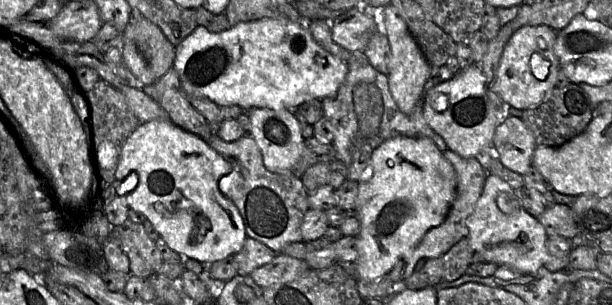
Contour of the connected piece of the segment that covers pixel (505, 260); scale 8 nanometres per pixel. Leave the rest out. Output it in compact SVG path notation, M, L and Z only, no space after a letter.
M487 175L467 227L467 238L476 254L485 261L510 266L521 275L536 272L549 258L546 245L549 236L545 228L522 207L515 190L497 176Z

